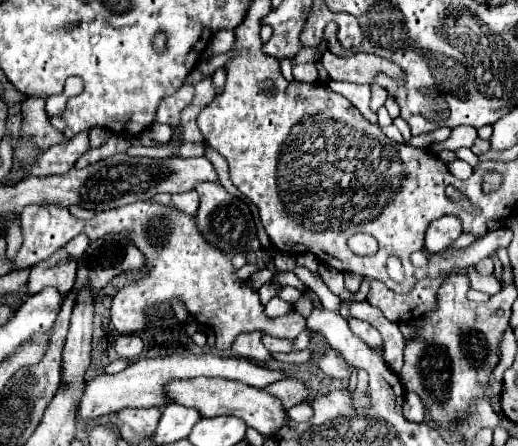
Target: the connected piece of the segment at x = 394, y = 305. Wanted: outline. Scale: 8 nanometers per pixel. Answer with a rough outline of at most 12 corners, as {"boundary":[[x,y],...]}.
{"boundary":[[442,278],[395,294],[372,280],[368,302],[390,322],[422,318],[436,306]]}

